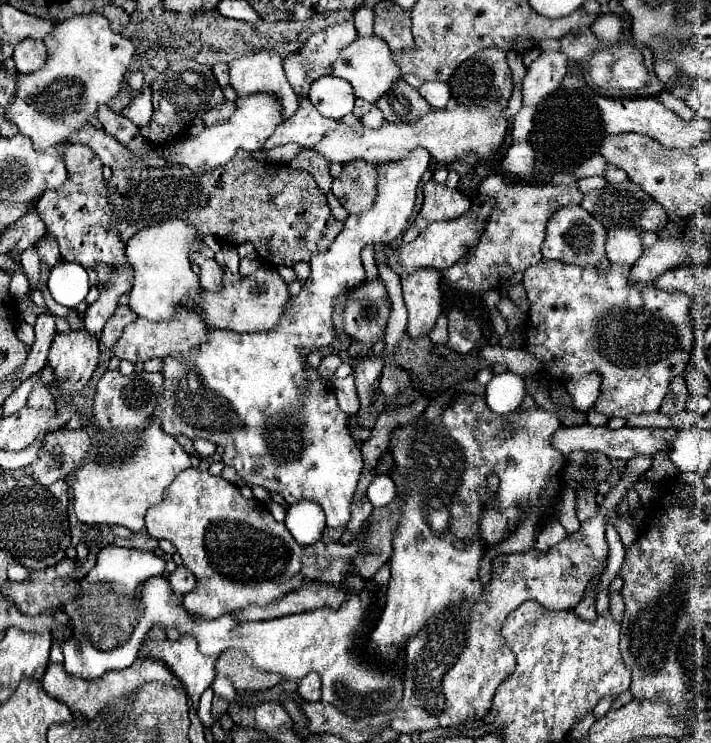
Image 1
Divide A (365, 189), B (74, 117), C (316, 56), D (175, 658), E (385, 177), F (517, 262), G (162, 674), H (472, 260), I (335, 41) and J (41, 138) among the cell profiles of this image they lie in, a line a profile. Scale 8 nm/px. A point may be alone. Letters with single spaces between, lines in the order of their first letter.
A
B J
C I
D
E
F H
G

